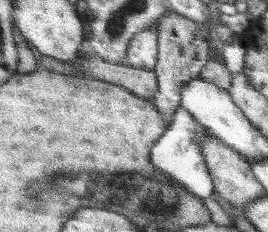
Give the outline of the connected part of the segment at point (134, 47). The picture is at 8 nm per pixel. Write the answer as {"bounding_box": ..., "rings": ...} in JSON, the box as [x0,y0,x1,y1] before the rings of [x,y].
{"bounding_box":[121,27,158,71],"rings":[[[157,27],[146,28],[130,40],[126,50],[126,57],[121,63],[132,66],[132,68],[152,71],[157,64],[158,46]]]}

